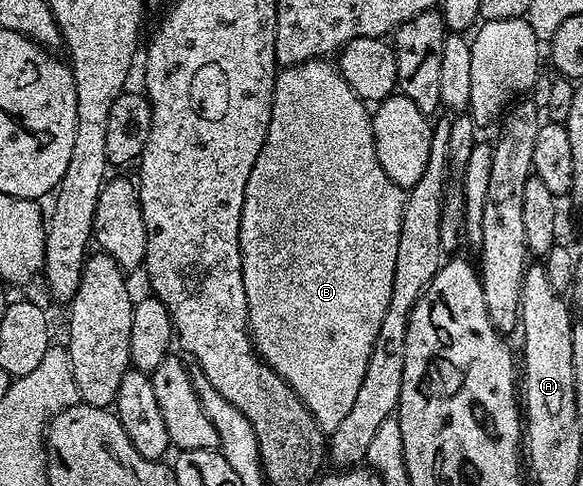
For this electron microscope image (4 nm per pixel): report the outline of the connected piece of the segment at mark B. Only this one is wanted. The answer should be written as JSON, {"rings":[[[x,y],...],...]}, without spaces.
{"rings":[[[309,61],[295,64],[291,69],[284,69],[276,76],[276,93],[274,96],[274,110],[270,117],[268,136],[262,145],[262,153],[258,153],[258,161],[254,161],[254,169],[250,181],[246,181],[246,197],[242,205],[242,217],[240,218],[240,252],[242,253],[242,281],[246,285],[246,301],[248,302],[248,330],[252,337],[252,346],[255,347],[257,355],[264,360],[268,366],[273,367],[277,373],[294,389],[294,393],[304,402],[306,409],[316,419],[320,430],[330,433],[339,425],[344,417],[350,413],[350,407],[354,405],[354,399],[358,397],[358,389],[362,386],[362,377],[366,377],[366,365],[370,361],[370,349],[374,349],[374,337],[378,337],[378,329],[382,325],[382,317],[386,317],[386,305],[388,304],[388,293],[394,285],[394,265],[396,264],[396,239],[402,233],[402,213],[404,212],[404,200],[406,191],[403,186],[386,177],[386,169],[378,161],[378,153],[372,148],[374,133],[372,132],[372,116],[364,115],[365,104],[357,100],[354,89],[350,89],[347,81],[340,77],[339,66],[328,64],[328,61]]]}

